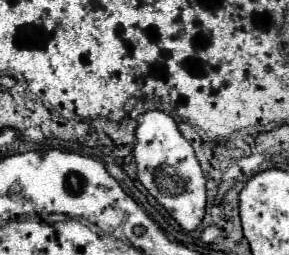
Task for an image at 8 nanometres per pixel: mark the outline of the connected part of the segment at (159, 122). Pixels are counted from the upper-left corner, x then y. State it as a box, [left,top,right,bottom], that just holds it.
[134,110,206,230]

